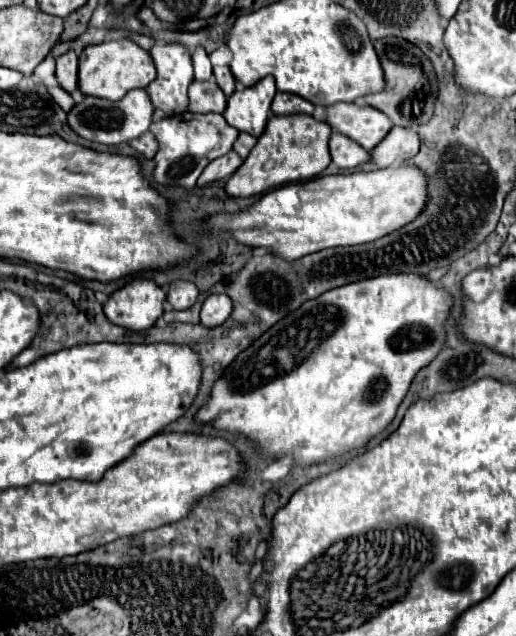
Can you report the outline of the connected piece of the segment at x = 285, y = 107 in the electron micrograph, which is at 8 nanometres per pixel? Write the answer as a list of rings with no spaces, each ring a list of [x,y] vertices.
[[[276,93],[274,101],[272,101],[274,115],[296,115],[296,113],[312,115],[312,111],[314,111],[314,105],[294,93]]]

